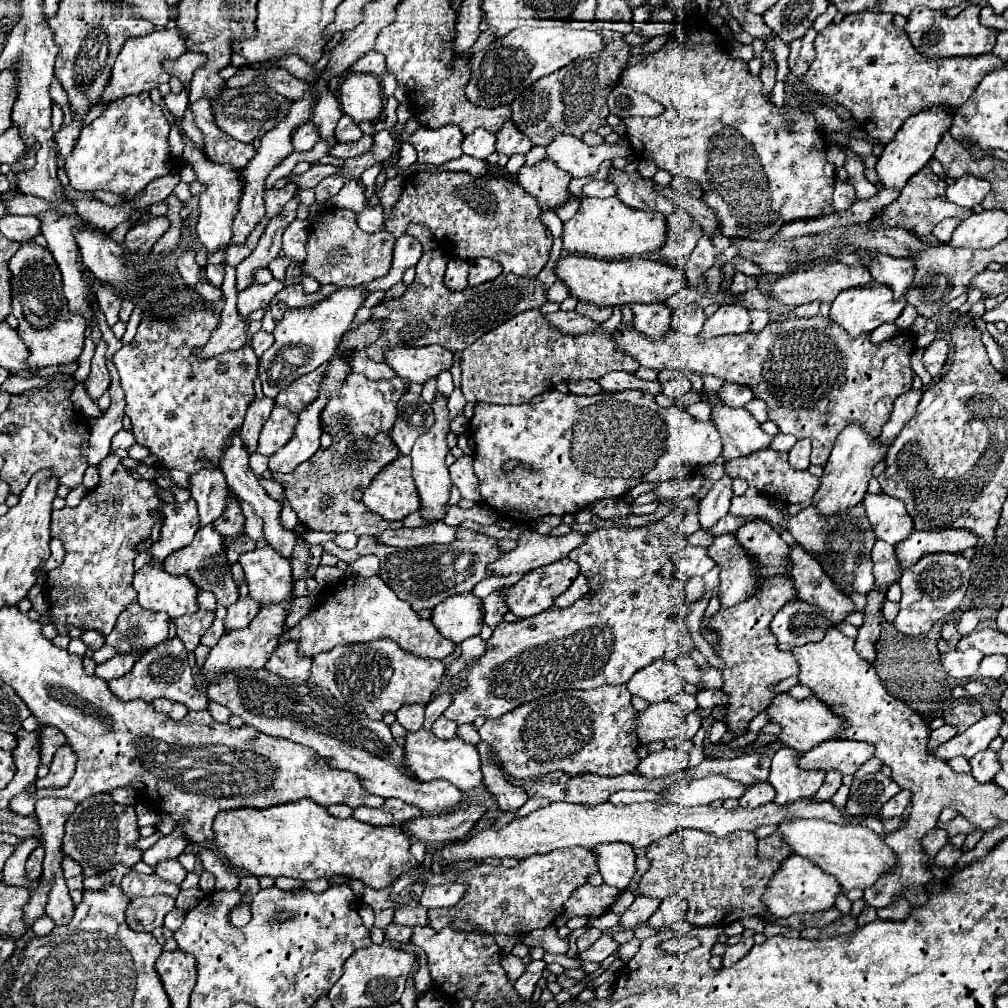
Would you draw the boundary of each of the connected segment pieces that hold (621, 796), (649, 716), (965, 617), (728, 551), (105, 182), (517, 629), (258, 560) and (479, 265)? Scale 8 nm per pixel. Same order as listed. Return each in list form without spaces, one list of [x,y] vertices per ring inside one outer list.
[[[618,791],[608,799],[612,805],[622,803],[644,803],[644,801],[662,801],[660,793],[654,791]]]
[[[666,701],[666,703],[654,703],[642,713],[638,713],[638,737],[640,741],[652,743],[652,741],[666,741],[676,739],[686,733],[686,713],[680,709],[680,705]]]
[[[980,607],[970,609],[964,612],[958,622],[958,632],[965,637],[969,635],[977,626],[982,616],[982,609]]]
[[[724,533],[714,537],[708,547],[708,555],[720,567],[718,599],[722,607],[734,607],[758,593],[758,565],[754,557],[750,557],[746,549],[736,543],[738,539],[732,533]]]
[[[140,93],[140,95],[128,95],[118,101],[112,101],[104,113],[94,119],[90,125],[86,125],[78,137],[78,145],[74,145],[74,153],[66,157],[66,173],[70,179],[70,185],[76,191],[110,191],[110,193],[120,193],[124,201],[132,201],[146,185],[158,177],[164,177],[166,173],[178,171],[180,161],[172,157],[170,153],[170,143],[168,143],[168,131],[170,123],[164,113],[164,109],[156,103],[152,103],[150,93]]]
[[[676,507],[674,511],[676,513],[668,513],[664,519],[642,529],[614,527],[588,533],[580,549],[570,551],[570,559],[578,561],[580,571],[588,575],[589,593],[592,595],[578,599],[568,609],[550,607],[516,623],[502,621],[502,625],[498,625],[486,641],[484,653],[468,667],[466,687],[452,693],[452,703],[442,715],[452,719],[456,725],[474,723],[478,717],[494,719],[548,693],[562,689],[596,689],[606,683],[626,683],[638,669],[656,659],[674,661],[678,655],[692,653],[696,645],[686,627],[690,605],[684,599],[684,591],[674,589],[672,585],[674,565],[670,563],[670,555],[686,547],[686,539],[676,533],[684,519],[684,509]]]
[[[270,547],[242,553],[238,563],[244,569],[248,593],[258,605],[288,601],[292,595],[292,565]]]
[[[478,259],[470,261],[470,273],[468,273],[468,285],[480,285],[486,281],[496,279],[502,273],[502,265],[494,259]]]

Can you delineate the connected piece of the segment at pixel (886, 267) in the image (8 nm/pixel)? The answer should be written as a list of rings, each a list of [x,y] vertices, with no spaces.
[[[878,253],[868,271],[872,273],[874,281],[878,283],[884,283],[892,289],[894,297],[896,299],[902,299],[908,295],[908,291],[912,289],[914,285],[914,273],[916,273],[916,267],[914,267],[914,261],[912,259],[898,259],[898,257],[886,257],[882,253]]]

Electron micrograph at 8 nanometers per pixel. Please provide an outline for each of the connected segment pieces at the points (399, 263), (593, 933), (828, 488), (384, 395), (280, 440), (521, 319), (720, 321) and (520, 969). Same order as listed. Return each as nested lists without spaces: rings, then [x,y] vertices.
[[[412,235],[398,237],[394,243],[394,257],[392,257],[392,267],[390,267],[388,275],[382,279],[374,279],[372,283],[364,285],[364,289],[368,293],[378,291],[378,289],[382,289],[382,291],[390,289],[392,285],[402,281],[402,275],[408,267],[414,267],[418,263],[420,255],[422,255],[422,243],[416,237],[412,237]]]
[[[588,927],[578,939],[576,939],[576,945],[578,945],[578,951],[582,951],[582,949],[588,949],[598,937],[602,935],[602,931],[600,929],[596,929],[596,927]]]
[[[856,423],[848,425],[836,439],[836,445],[830,453],[830,459],[824,467],[824,475],[820,479],[820,489],[812,497],[812,505],[818,509],[818,513],[830,517],[838,511],[846,511],[854,505],[858,505],[866,493],[868,481],[872,477],[874,463],[882,461],[886,457],[886,445],[882,445],[878,439],[872,439],[866,431],[862,431]]]
[[[358,373],[348,375],[346,385],[330,395],[326,409],[322,411],[322,429],[332,433],[334,441],[344,437],[374,437],[378,431],[388,431],[396,419],[396,403],[402,397],[410,381],[396,377],[392,381],[370,381]]]
[[[274,407],[272,415],[268,417],[268,421],[264,423],[262,431],[260,431],[260,441],[258,441],[258,453],[262,455],[274,455],[282,445],[288,443],[288,439],[292,437],[294,425],[298,421],[298,415],[290,413],[284,407]]]
[[[534,309],[518,313],[466,347],[462,357],[462,393],[466,401],[508,405],[526,403],[534,395],[570,379],[600,379],[610,371],[634,373],[640,365],[616,349],[612,335],[564,337],[550,329],[544,315]]]
[[[722,305],[718,311],[706,319],[700,337],[718,337],[728,333],[750,331],[750,313],[740,305]]]
[[[502,955],[502,967],[506,969],[506,973],[512,981],[516,981],[524,973],[524,963],[514,955]]]

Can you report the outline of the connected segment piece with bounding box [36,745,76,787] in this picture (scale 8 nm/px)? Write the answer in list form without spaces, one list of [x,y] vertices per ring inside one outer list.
[[[64,745],[62,749],[56,751],[56,755],[50,763],[50,773],[44,779],[38,779],[36,787],[62,787],[62,785],[66,785],[72,777],[74,765],[76,765],[74,751],[70,749],[70,745]]]

